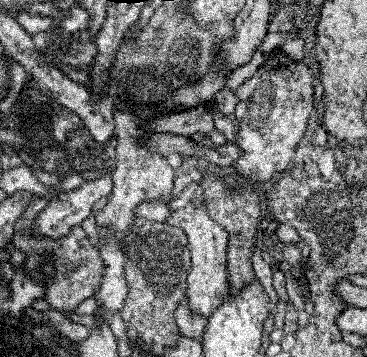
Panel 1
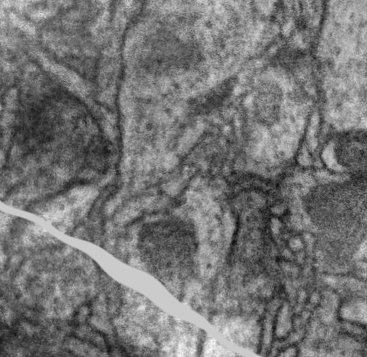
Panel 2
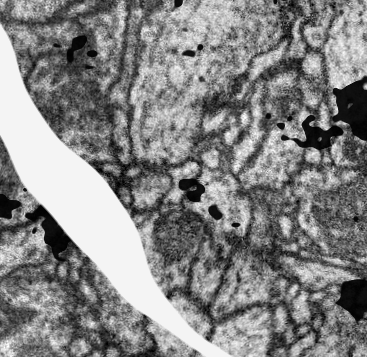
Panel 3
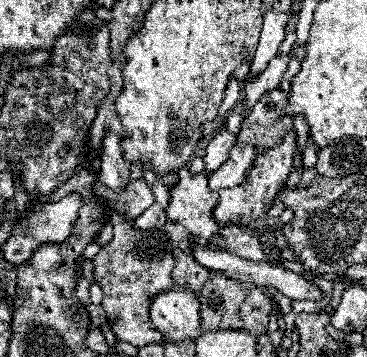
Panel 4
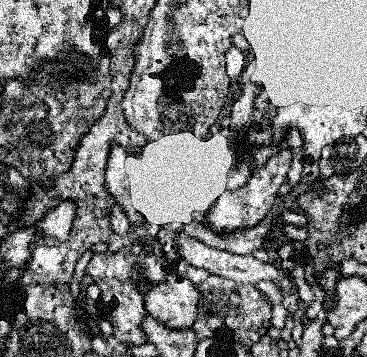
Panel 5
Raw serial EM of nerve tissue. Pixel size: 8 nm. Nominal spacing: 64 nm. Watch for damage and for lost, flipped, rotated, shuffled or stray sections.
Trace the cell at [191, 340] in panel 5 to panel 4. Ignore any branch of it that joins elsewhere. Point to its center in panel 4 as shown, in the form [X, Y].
[179, 356]

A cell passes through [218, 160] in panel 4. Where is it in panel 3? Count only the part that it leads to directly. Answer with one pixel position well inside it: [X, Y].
[230, 137]

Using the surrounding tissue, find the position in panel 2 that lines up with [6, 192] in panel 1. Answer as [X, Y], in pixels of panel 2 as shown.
[9, 187]

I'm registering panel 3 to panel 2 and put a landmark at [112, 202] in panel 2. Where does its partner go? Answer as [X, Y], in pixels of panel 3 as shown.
[128, 190]

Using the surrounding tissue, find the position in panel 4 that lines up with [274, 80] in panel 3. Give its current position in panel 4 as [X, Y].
[259, 93]

